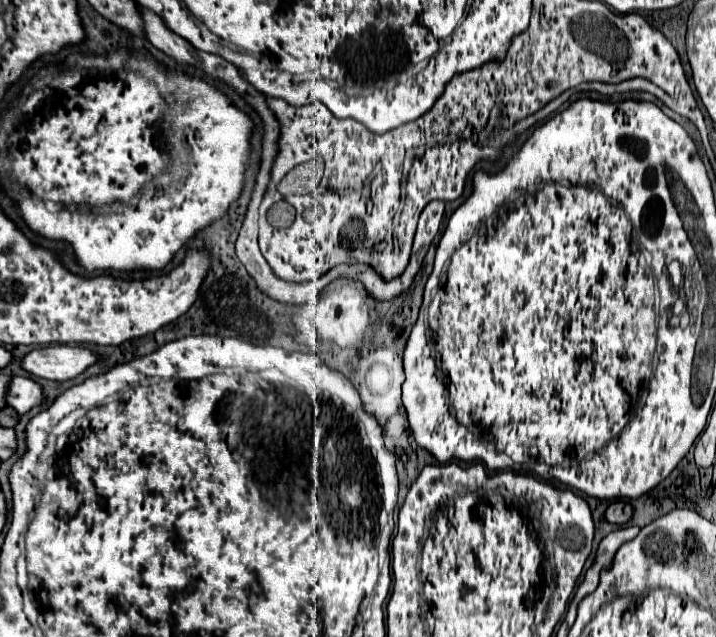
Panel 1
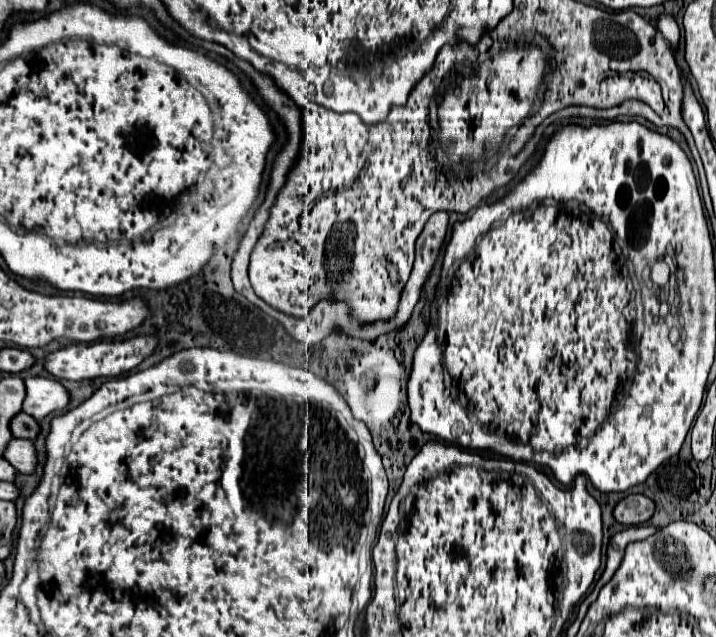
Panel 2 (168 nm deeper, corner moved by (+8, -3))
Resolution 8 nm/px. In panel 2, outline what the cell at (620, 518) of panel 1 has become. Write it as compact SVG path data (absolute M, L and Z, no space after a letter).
M631 494L615 506L615 520L621 524L645 524L655 512L655 502L643 494Z

